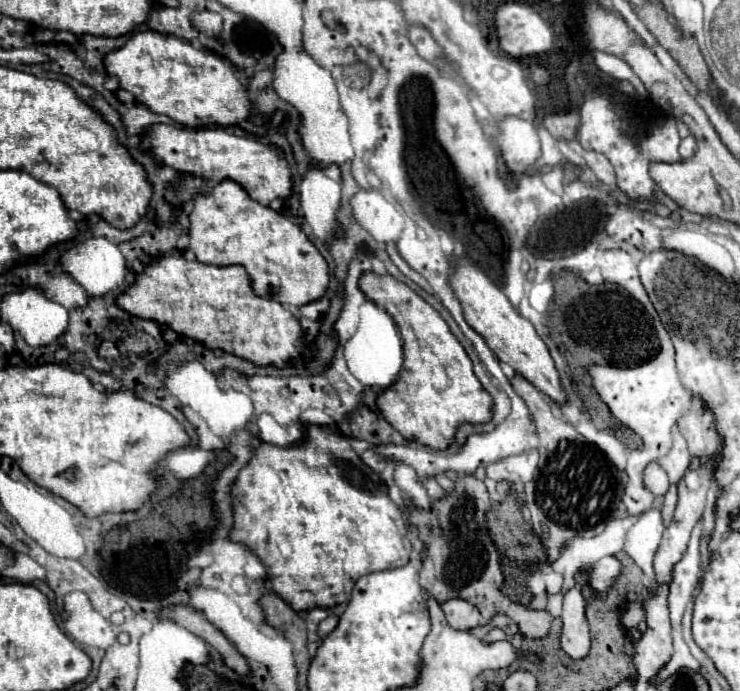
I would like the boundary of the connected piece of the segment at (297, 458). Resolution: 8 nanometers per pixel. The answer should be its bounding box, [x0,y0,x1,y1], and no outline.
[230,426,412,612]

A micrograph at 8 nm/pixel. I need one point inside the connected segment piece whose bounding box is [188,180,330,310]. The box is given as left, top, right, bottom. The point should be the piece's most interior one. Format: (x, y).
(227, 227)

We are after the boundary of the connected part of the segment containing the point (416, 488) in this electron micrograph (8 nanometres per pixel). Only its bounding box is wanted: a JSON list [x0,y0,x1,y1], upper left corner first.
[392,462,434,510]

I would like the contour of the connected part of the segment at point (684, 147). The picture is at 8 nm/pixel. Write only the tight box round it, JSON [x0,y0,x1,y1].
[680,134,696,160]

